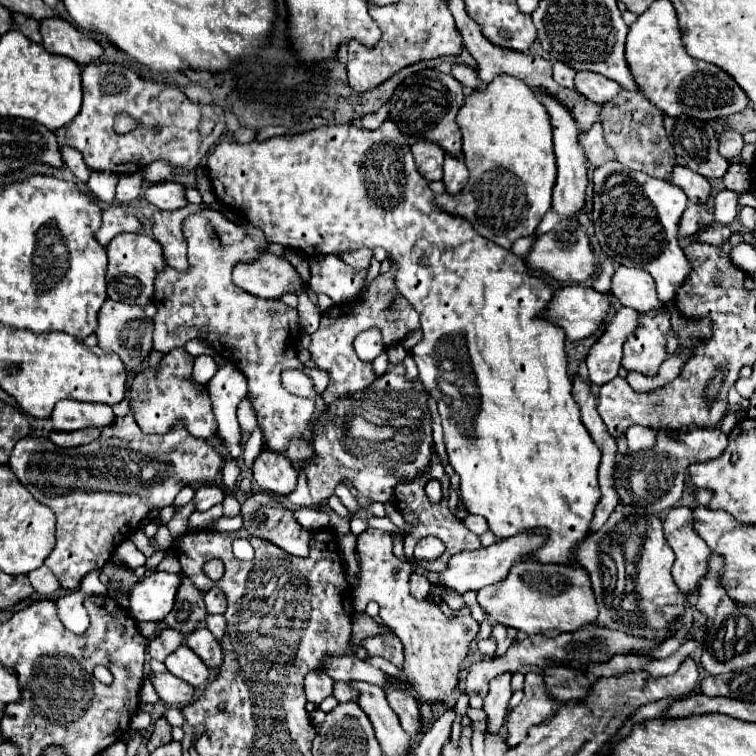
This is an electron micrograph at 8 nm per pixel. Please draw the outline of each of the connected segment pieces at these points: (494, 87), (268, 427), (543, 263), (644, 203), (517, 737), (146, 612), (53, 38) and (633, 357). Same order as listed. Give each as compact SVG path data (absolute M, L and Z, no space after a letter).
M497 75L493 83L485 85L485 89L475 89L465 97L461 111L457 113L457 125L463 133L463 155L467 165L471 165L471 177L461 193L435 195L435 201L443 211L469 219L483 237L509 249L519 237L533 235L543 215L551 209L551 189L555 185L557 165L549 113L531 87L525 87L525 83L509 75Z
M211 209L189 215L183 223L183 235L187 241L189 271L179 273L167 267L163 271L165 281L161 281L161 273L155 279L153 305L157 307L157 315L153 317L153 347L167 353L175 347L183 347L191 339L201 339L219 357L233 363L249 381L249 401L257 415L265 447L285 453L291 439L303 437L313 423L315 401L285 391L281 387L281 371L305 371L311 375L317 391L325 391L330 377L326 371L305 367L297 359L297 343L301 337L297 309L285 307L285 303L277 299L255 297L237 287L231 279L231 269L238 260L255 259L259 253L267 251L269 243L257 227L235 225L223 217L223 213Z
M577 217L563 219L555 229L551 229L545 235L539 235L537 241L533 243L533 249L527 255L527 259L529 259L527 261L529 269L541 269L541 271L549 273L553 279L563 281L563 283L587 283L597 273L595 251L591 247L585 227L577 221Z
M617 161L597 167L593 183L593 225L599 245L615 265L649 271L661 303L667 305L691 269L677 243L677 227L687 207L687 195L671 181L649 177L643 171L629 171Z
M525 673L525 699L511 711L507 723L507 743L513 747L525 739L527 731L553 715L557 699L551 697L541 673Z
M149 571L129 593L129 611L141 621L163 621L173 609L179 575L165 571Z
M51 17L41 21L43 47L49 53L73 59L79 67L95 63L103 55L103 47L87 33L77 31L69 21Z
M649 311L641 319L641 327L627 337L623 345L623 367L643 375L657 375L667 357L667 331L671 329L671 311Z

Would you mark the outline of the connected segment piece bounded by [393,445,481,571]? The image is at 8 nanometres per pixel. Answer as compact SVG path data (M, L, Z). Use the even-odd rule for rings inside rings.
M433 445L433 451L431 451L431 459L429 459L429 467L427 471L421 471L421 475L417 475L417 479L413 479L413 483L399 483L395 489L393 489L393 505L399 509L399 513L405 517L405 523L411 525L411 533L405 535L405 555L413 555L413 549L415 545L419 543L419 539L427 537L427 535L435 535L437 539L441 539L445 543L445 551L439 559L433 559L433 561L419 561L421 567L425 567L427 571L445 571L447 567L447 561L451 559L451 555L459 553L459 551L465 551L465 549L479 549L481 543L479 543L479 535L475 535L473 531L469 531L461 519L457 519L449 505L447 505L447 473L443 469L443 463L441 463L441 457ZM429 479L437 479L441 481L443 485L443 501L439 505L431 505L427 495L425 495L425 483Z

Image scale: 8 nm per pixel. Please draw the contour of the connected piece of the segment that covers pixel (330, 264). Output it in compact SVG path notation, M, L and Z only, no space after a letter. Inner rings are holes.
M319 255L317 259L309 259L309 271L309 289L329 295L335 303L355 301L367 277L367 269L353 269L337 255Z

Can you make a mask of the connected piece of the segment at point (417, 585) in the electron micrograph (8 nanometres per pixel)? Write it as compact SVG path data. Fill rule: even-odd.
M413 573L409 585L411 585L411 595L413 595L415 599L421 599L421 601L423 601L425 595L429 595L431 583L427 581L427 577L423 577L423 575L419 575L419 573Z

